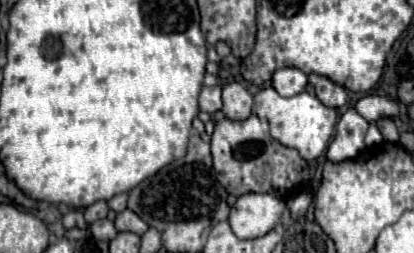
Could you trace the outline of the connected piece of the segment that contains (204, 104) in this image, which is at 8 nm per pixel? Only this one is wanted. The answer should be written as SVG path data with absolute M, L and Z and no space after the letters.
M212 86L212 88L202 88L200 92L200 110L214 114L216 110L222 108L222 88Z

